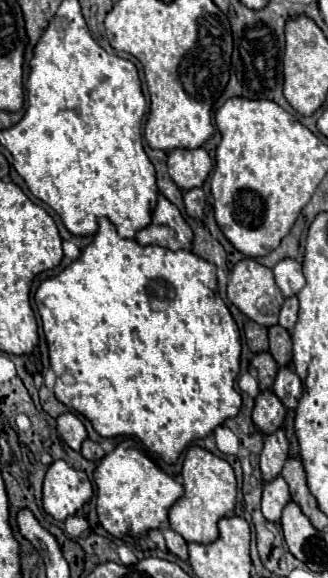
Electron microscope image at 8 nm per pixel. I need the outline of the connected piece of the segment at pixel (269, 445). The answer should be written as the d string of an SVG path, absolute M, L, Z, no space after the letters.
M276 429L274 433L266 435L264 439L264 449L260 453L260 469L264 481L274 479L280 471L284 461L288 459L288 441L284 435L284 429Z

